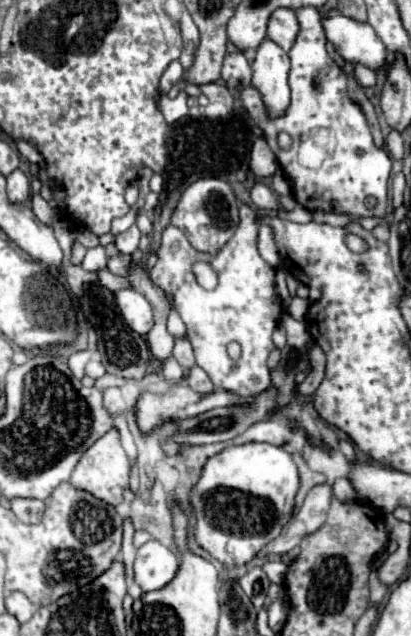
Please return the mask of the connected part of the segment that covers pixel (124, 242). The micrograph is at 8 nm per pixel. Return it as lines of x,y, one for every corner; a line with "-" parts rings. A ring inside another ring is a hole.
131,226
129,230
125,230
123,234
119,234
119,236
115,238
115,244
117,244
117,248
119,248
123,254
131,254
131,252
137,250
139,238
141,238
139,228
137,228
137,226

